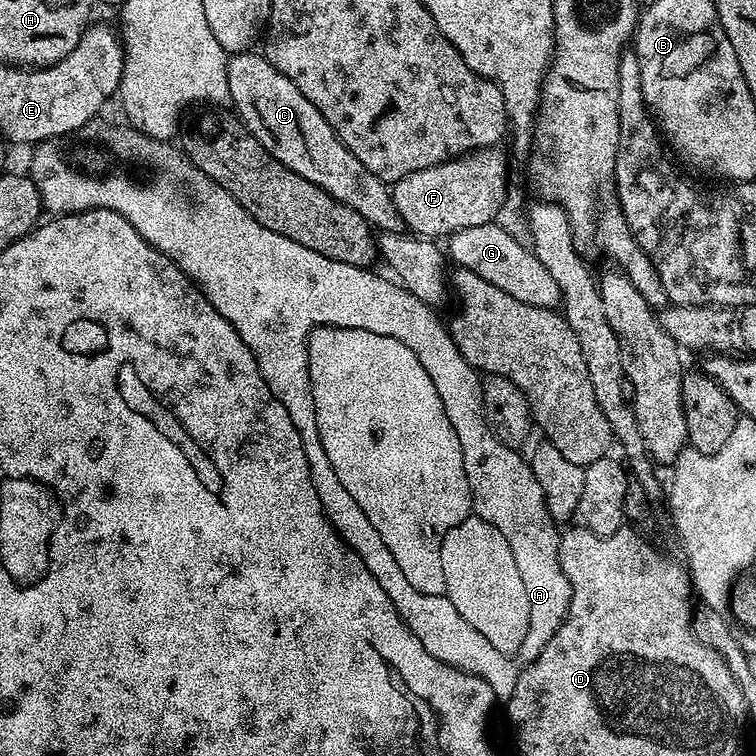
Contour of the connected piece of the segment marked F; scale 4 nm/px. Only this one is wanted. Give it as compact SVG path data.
M496 146L480 148L477 152L467 152L466 155L458 156L454 160L426 166L426 170L414 170L414 174L406 174L406 178L395 181L390 191L394 206L398 206L400 224L409 233L421 238L447 238L470 226L493 223L499 217L496 215L508 196L508 160L500 150Z

